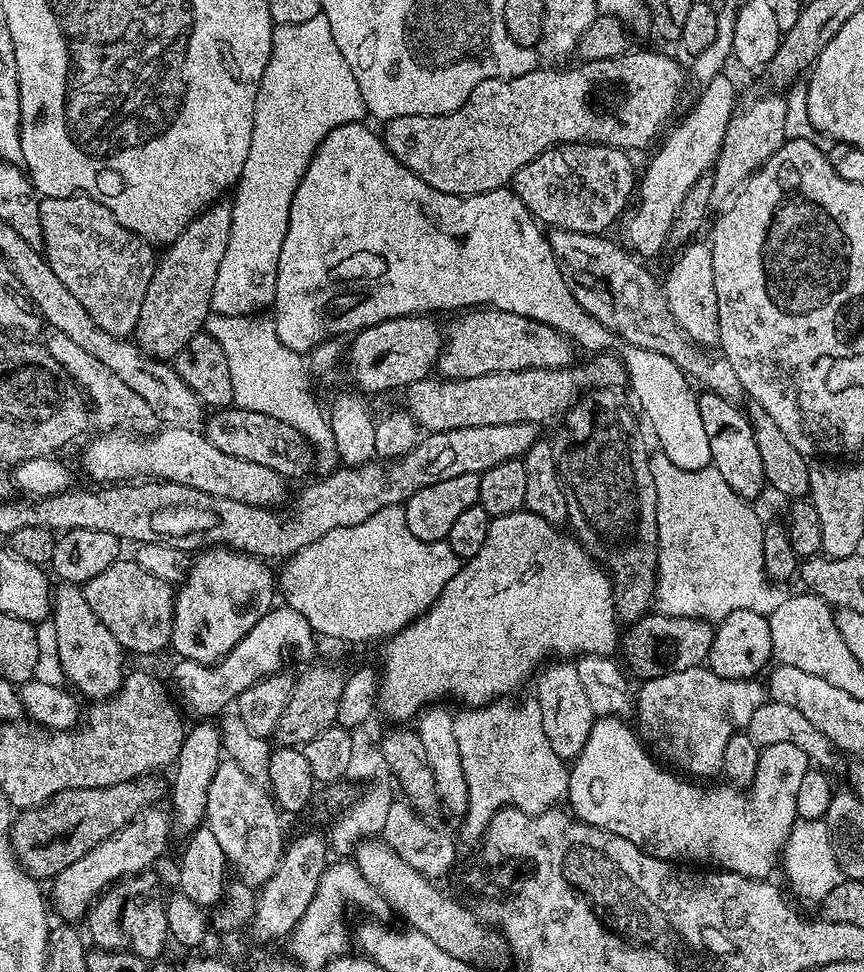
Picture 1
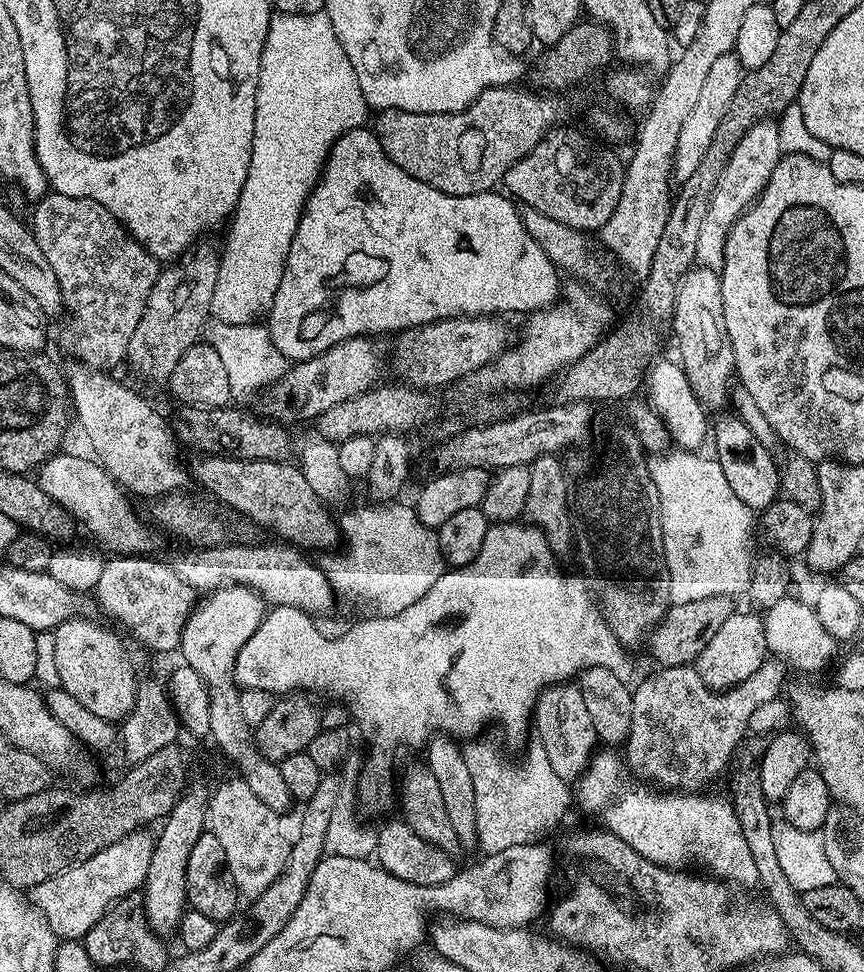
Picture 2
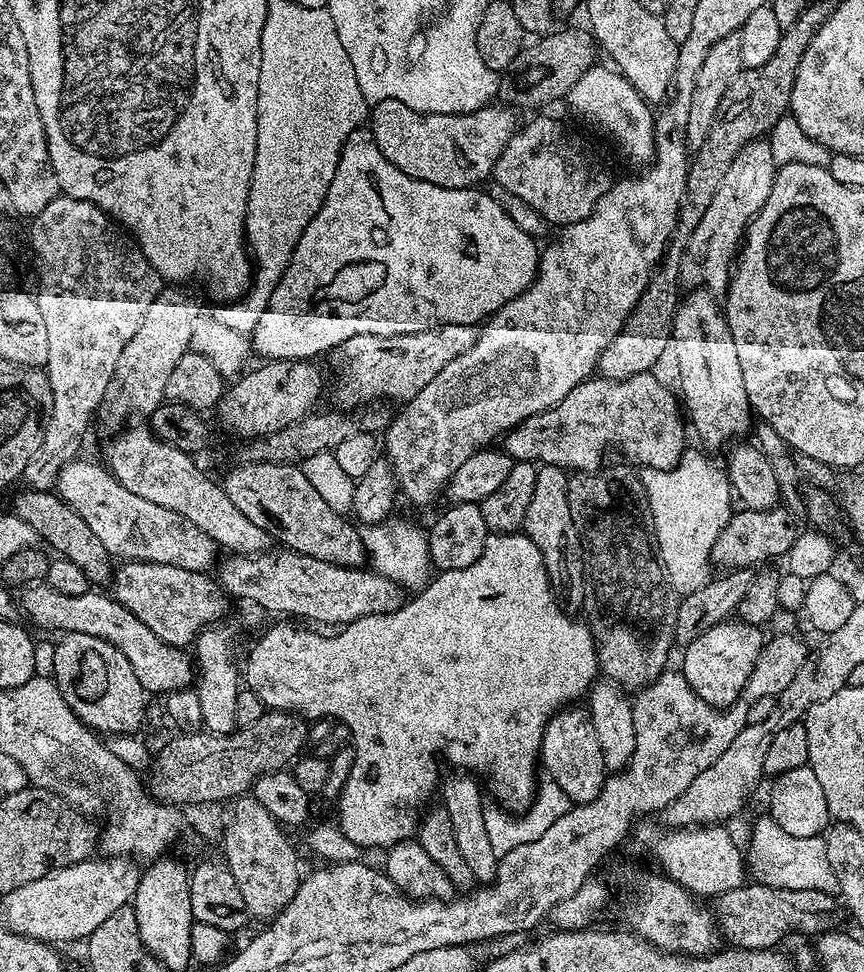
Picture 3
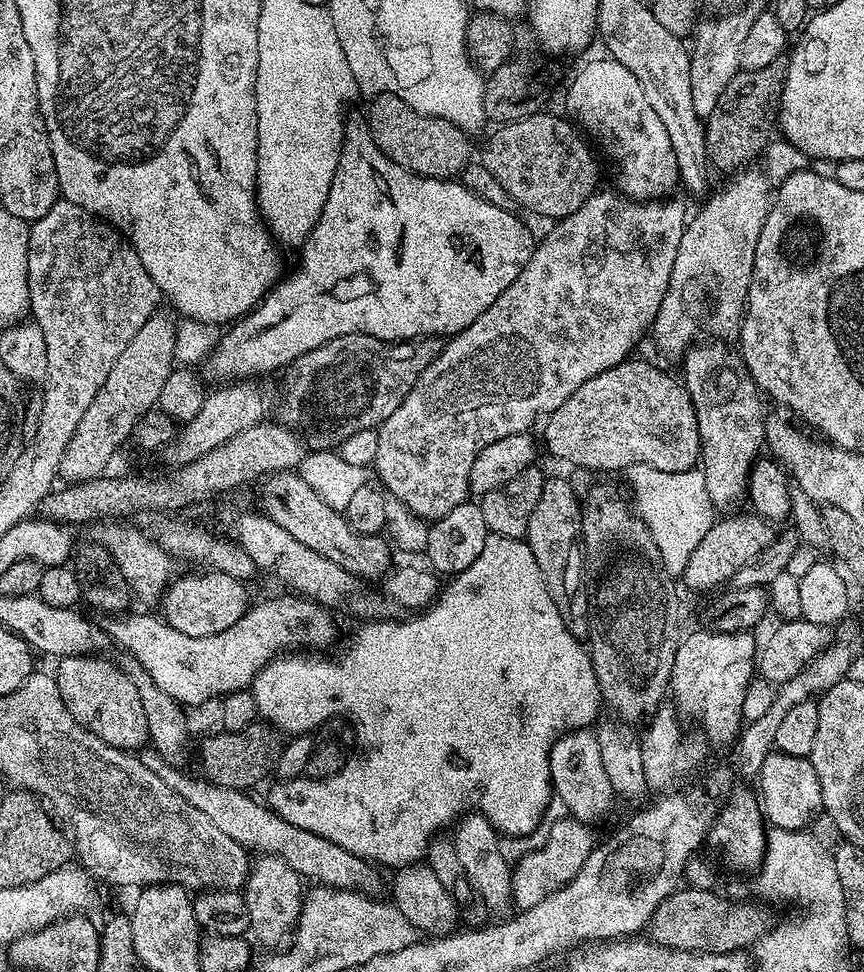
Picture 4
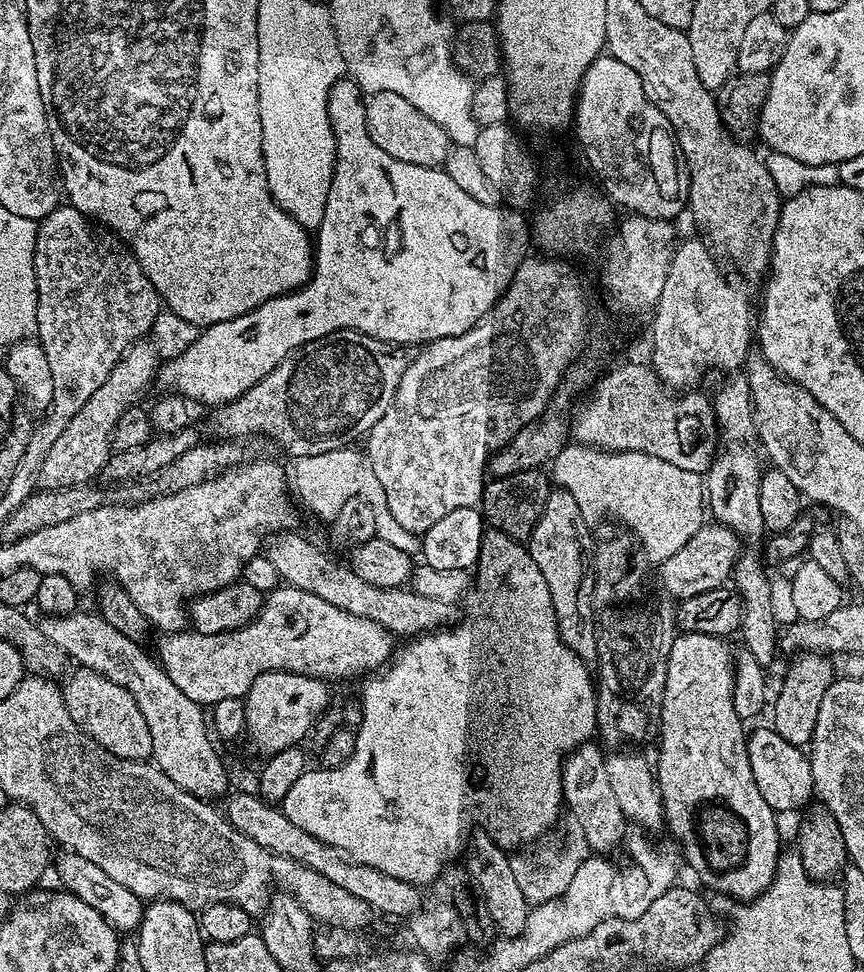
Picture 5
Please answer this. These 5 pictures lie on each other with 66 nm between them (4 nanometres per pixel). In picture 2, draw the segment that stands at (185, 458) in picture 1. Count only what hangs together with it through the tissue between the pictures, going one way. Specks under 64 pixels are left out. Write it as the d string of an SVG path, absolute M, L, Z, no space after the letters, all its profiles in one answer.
M207 454L201 455L197 460L200 461L194 466L191 465L190 468L191 475L194 477L195 482L197 480L197 482L200 483L210 495L217 496L226 507L233 508L238 515L245 516L248 520L253 520L253 522L260 528L269 528L270 531L277 532L277 534L280 535L277 537L279 537L281 541L287 542L300 550L308 550L306 548L328 548L324 550L332 550L341 543L342 533L340 531L337 517L335 515L332 517L331 514L324 509L324 504L320 501L323 500L321 493L310 490L310 482L306 482L306 478L300 472L299 467L297 467L295 463L285 462L283 460L235 460L229 456L210 456Z

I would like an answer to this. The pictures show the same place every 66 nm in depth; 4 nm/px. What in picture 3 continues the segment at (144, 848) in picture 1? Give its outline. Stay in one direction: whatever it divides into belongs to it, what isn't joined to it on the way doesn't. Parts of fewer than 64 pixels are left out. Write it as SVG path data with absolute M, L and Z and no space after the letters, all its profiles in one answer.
M127 857L89 858L51 872L3 895L4 923L19 936L59 944L87 939L114 911L125 907L136 894L139 865Z

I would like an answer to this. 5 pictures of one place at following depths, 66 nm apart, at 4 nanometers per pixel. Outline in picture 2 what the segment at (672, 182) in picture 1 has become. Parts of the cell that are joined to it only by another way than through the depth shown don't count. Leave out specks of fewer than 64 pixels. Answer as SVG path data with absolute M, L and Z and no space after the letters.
M735 51L722 54L722 58L714 61L714 66L708 71L704 85L698 97L698 103L691 108L690 114L686 117L682 131L678 134L678 146L672 159L672 171L677 181L683 182L698 170L698 162L702 162L706 150L710 150L710 142L714 142L714 134L718 134L718 126L722 126L722 118L726 118L726 110L730 110L730 102L734 102L734 94L738 90L741 78L744 77L745 69L740 67L740 59L737 58Z

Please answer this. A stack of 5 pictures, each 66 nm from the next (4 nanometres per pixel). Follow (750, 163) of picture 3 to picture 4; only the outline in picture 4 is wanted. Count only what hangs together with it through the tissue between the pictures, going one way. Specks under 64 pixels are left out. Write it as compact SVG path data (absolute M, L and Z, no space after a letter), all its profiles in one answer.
M748 166L737 171L736 176L721 192L716 193L700 208L696 217L684 226L682 242L678 242L678 255L674 257L674 270L670 270L670 282L660 303L656 320L650 329L650 336L656 339L664 356L683 357L689 348L697 343L699 332L713 332L713 337L732 342L739 337L744 307L752 281L752 267L758 234L768 217L769 207L774 199L774 188L768 176L759 167Z

